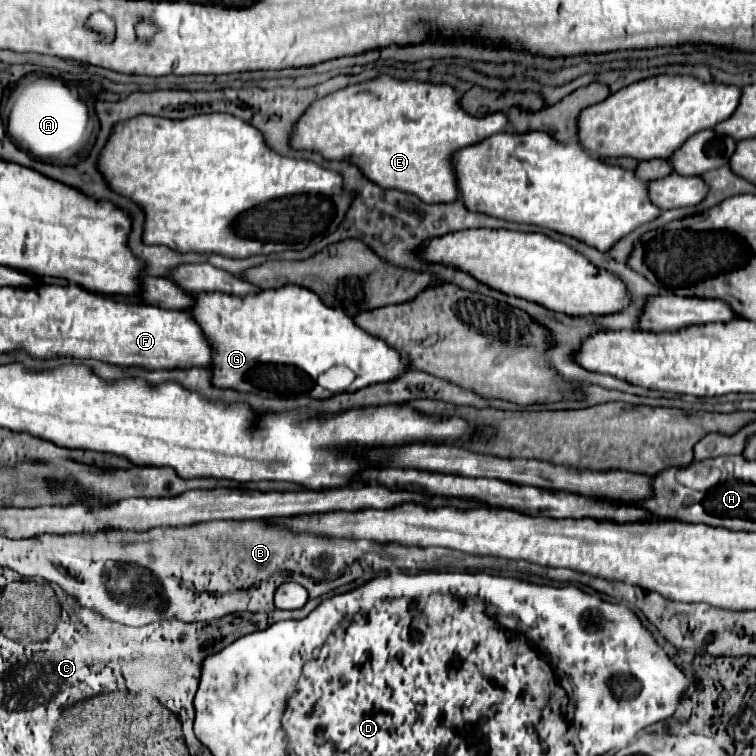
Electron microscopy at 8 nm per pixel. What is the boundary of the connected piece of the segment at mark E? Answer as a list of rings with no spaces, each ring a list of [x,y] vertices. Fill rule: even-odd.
[[[391,76],[367,80],[357,86],[337,90],[323,100],[315,100],[311,108],[299,118],[295,136],[291,136],[291,148],[319,152],[325,160],[347,160],[361,168],[367,180],[377,182],[381,188],[395,188],[419,196],[427,204],[453,202],[457,198],[457,182],[451,168],[451,154],[483,138],[503,132],[507,128],[505,114],[493,114],[473,118],[459,106],[459,94],[449,86],[437,86],[429,82],[401,82]]]

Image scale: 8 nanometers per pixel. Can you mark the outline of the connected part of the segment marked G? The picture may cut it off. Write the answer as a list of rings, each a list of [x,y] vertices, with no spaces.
[[[283,286],[275,290],[263,290],[259,296],[227,296],[221,292],[201,292],[193,294],[195,304],[191,306],[191,314],[195,322],[203,328],[211,350],[215,352],[211,360],[211,384],[215,388],[231,388],[237,392],[249,392],[263,398],[283,398],[283,396],[299,396],[299,372],[305,372],[313,384],[319,374],[329,370],[335,364],[343,364],[353,370],[355,380],[349,386],[349,392],[361,390],[365,386],[387,382],[403,374],[407,362],[389,348],[383,340],[363,332],[355,322],[341,310],[325,306],[319,296],[301,286]]]

